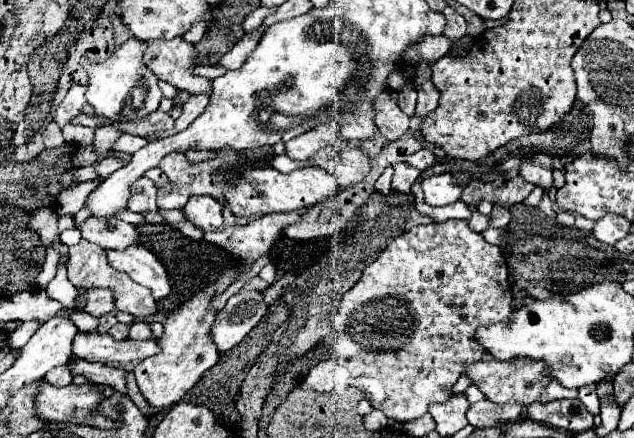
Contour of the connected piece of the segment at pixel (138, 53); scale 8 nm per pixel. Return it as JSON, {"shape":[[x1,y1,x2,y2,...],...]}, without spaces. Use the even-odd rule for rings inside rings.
{"shape":[[130,39,114,55,102,63,84,61,84,69,90,73,90,85,86,99,92,105,94,113,100,117,108,117,112,121,136,121,158,109,162,91,158,89,156,75,142,63,144,41]]}

